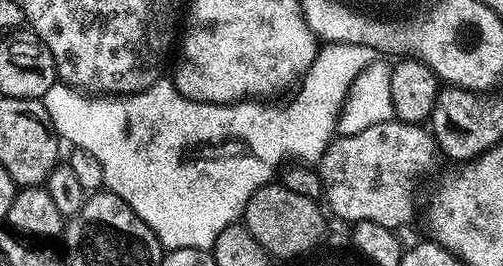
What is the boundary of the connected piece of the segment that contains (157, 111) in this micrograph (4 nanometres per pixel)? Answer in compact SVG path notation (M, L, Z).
M325 44L318 47L313 64L300 77L299 83L301 82L301 85L298 86L297 93L286 104L264 104L267 102L261 98L246 98L233 104L207 104L203 100L192 100L179 94L179 90L169 78L159 79L147 90L135 92L132 96L101 94L95 98L98 100L92 100L91 97L93 96L88 91L58 82L51 86L51 90L47 90L43 99L45 109L58 137L66 145L69 143L69 146L73 148L87 150L87 154L92 154L99 161L99 166L103 166L104 187L119 198L123 198L123 202L127 202L127 206L131 206L131 210L135 210L135 214L139 214L139 218L143 218L143 222L147 222L150 230L160 238L162 249L203 248L209 250L212 249L215 238L219 238L219 234L227 226L236 224L242 219L245 207L253 192L270 183L282 171L286 162L300 162L305 166L313 166L320 161L321 156L324 155L335 139L337 119L345 111L345 99L351 90L351 84L359 78L359 74L363 74L363 70L367 70L369 66L374 64L378 56L378 52L371 46L359 46L358 44Z

